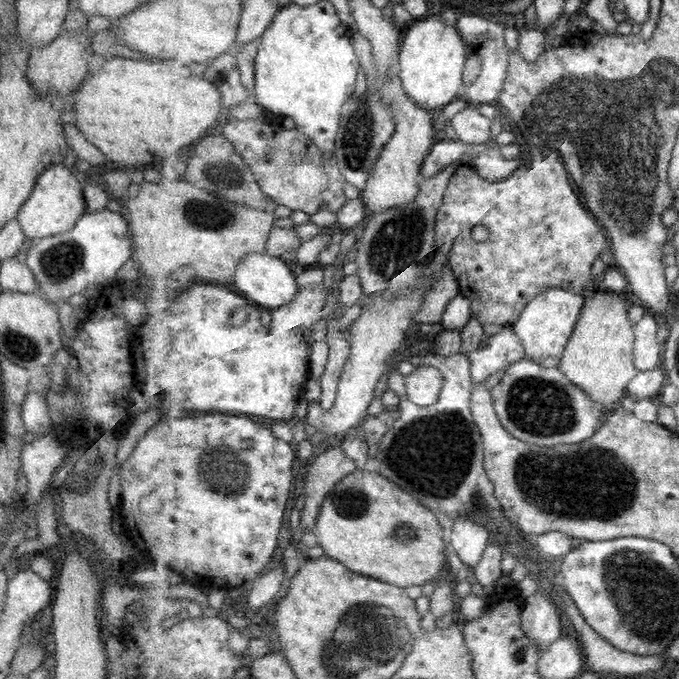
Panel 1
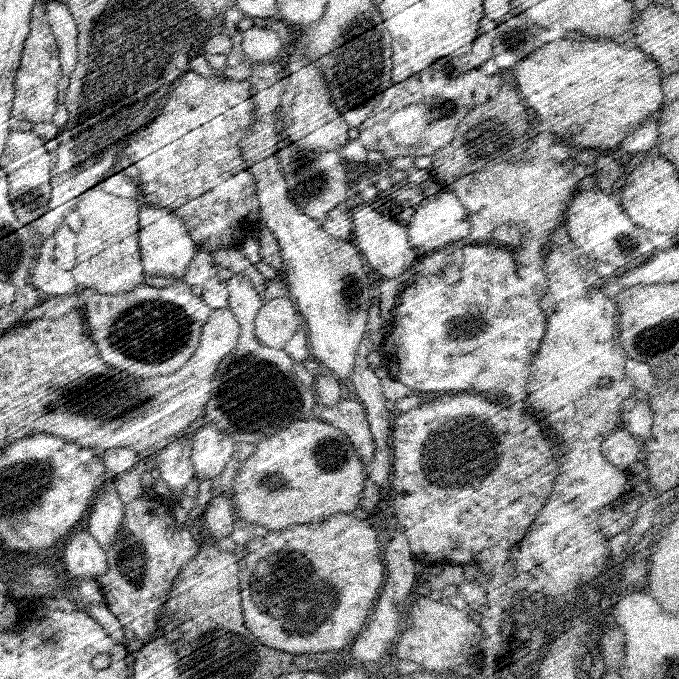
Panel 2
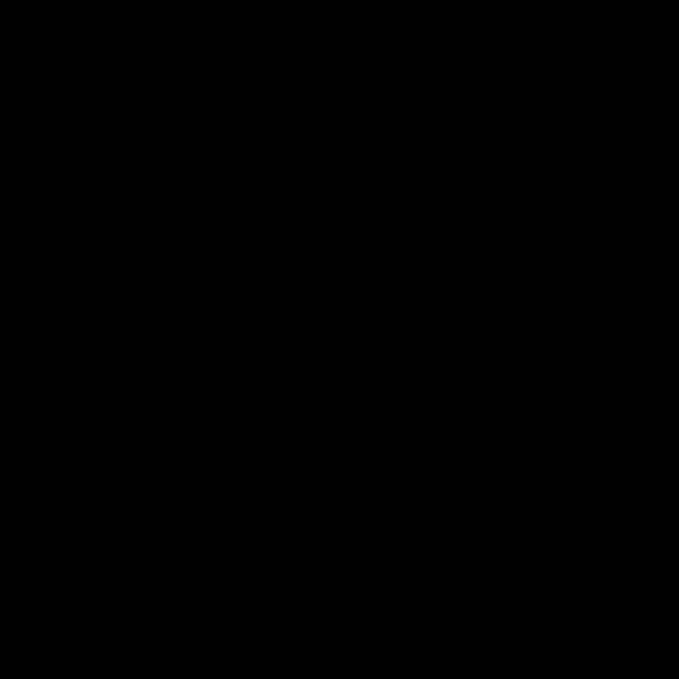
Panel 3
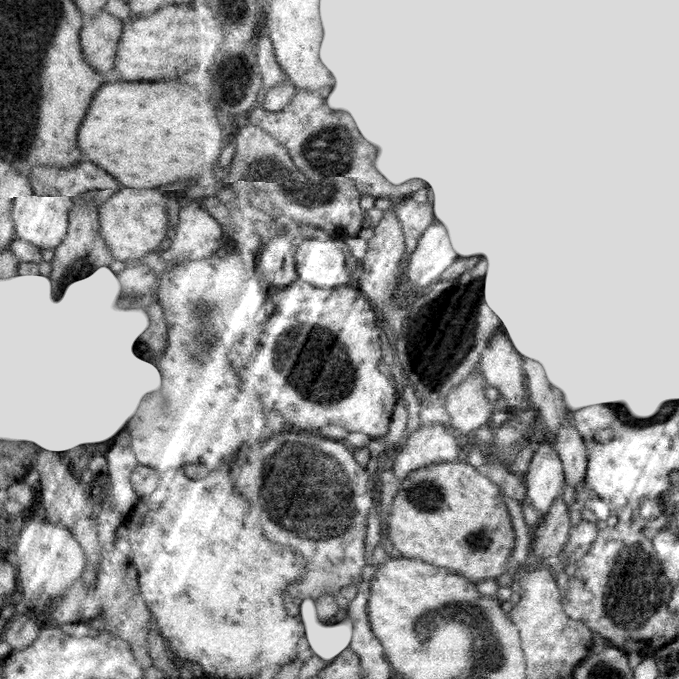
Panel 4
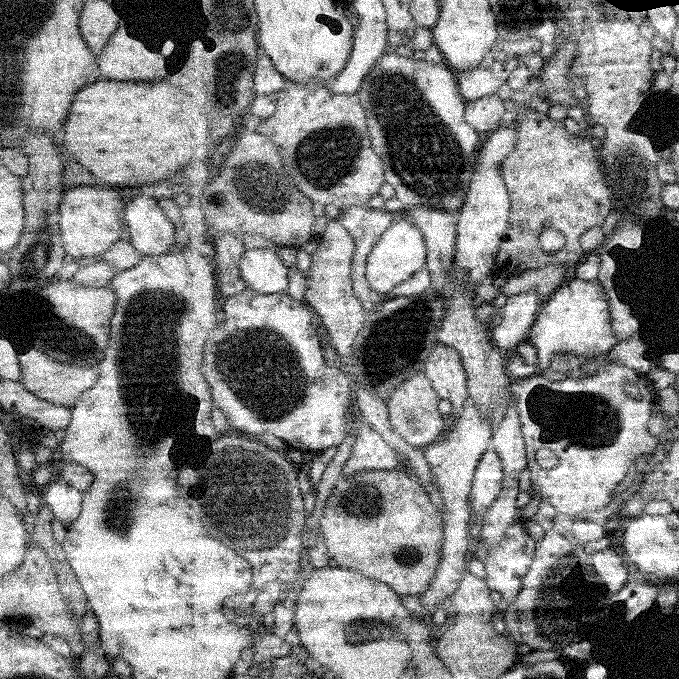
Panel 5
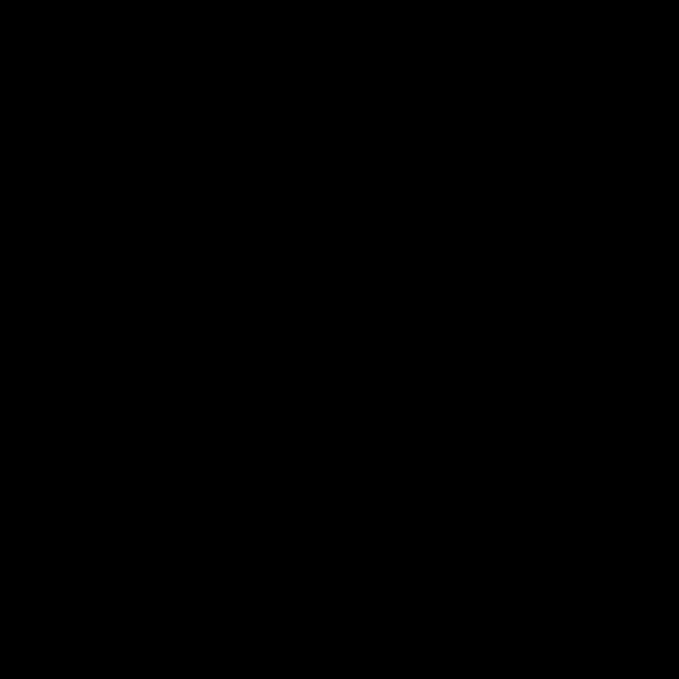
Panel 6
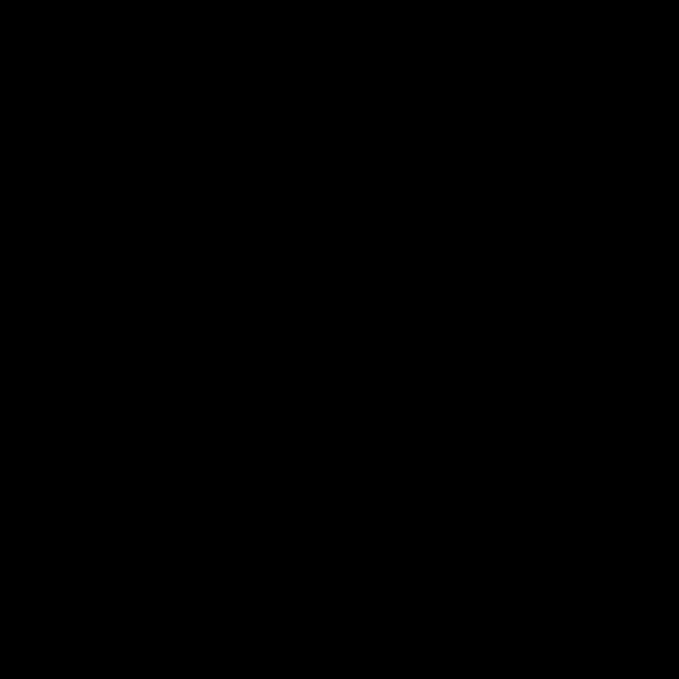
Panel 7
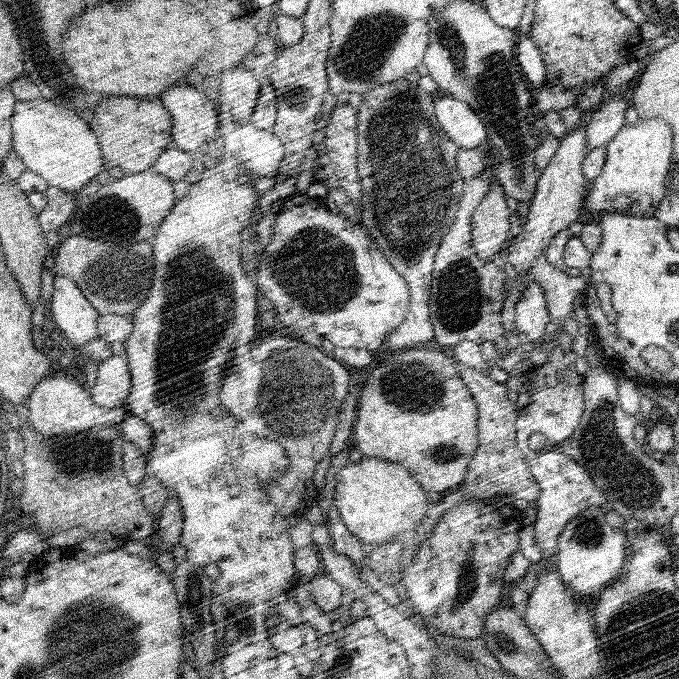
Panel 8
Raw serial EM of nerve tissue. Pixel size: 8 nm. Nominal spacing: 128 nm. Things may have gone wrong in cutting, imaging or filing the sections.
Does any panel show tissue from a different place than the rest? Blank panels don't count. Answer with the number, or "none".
none

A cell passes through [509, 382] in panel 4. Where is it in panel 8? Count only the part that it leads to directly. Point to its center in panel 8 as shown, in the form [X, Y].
[491, 226]

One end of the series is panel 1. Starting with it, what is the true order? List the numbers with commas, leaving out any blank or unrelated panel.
1, 2, 4, 5, 8

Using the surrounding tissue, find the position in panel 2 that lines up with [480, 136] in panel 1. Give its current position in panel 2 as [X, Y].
[245, 50]

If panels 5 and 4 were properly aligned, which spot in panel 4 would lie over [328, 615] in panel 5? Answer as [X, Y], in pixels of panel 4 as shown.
[394, 603]

